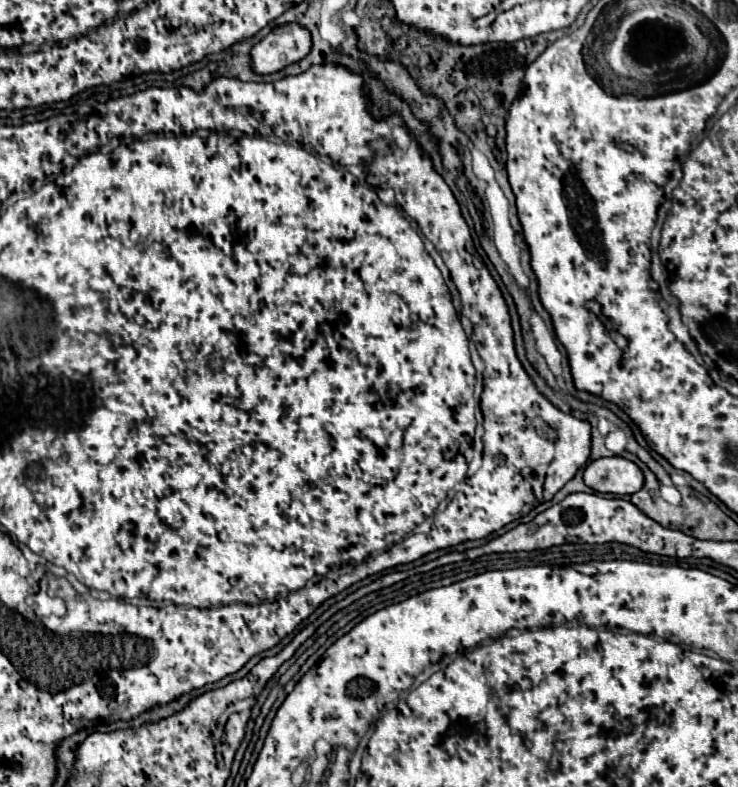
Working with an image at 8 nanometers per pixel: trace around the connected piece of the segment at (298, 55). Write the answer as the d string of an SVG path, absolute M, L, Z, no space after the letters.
M298 23L280 25L252 47L252 67L256 73L276 73L304 59L310 49L312 37L306 27Z

